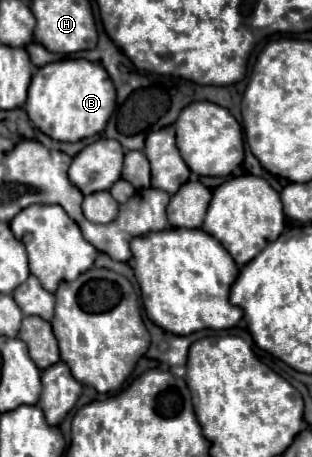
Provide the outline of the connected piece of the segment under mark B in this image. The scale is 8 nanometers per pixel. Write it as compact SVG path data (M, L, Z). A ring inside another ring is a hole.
M59 60L37 70L23 108L35 128L49 138L57 142L79 142L105 130L107 118L115 110L115 86L99 62Z

